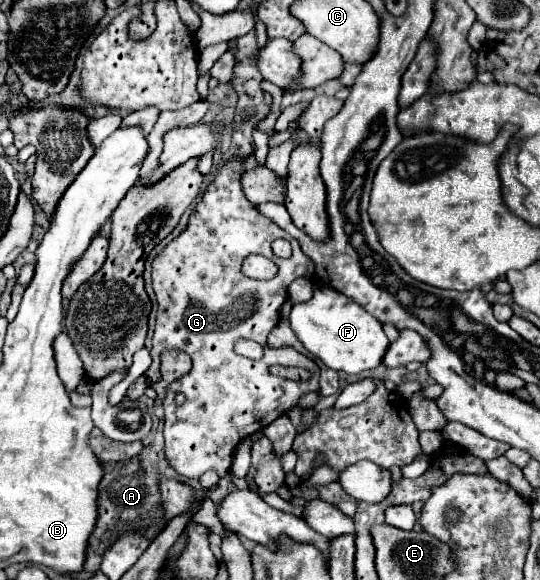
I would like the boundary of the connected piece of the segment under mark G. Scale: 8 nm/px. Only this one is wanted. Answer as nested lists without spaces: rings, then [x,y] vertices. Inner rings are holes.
[[[233,155],[223,163],[223,167],[217,171],[215,179],[205,189],[201,201],[195,205],[195,209],[189,217],[187,229],[177,239],[173,239],[153,261],[153,289],[155,289],[157,301],[159,301],[159,311],[157,311],[157,325],[155,325],[153,347],[151,347],[153,363],[145,375],[151,381],[161,379],[159,355],[163,349],[181,349],[193,359],[193,369],[189,371],[189,375],[169,383],[165,389],[165,399],[163,399],[165,457],[167,457],[169,465],[187,479],[199,479],[205,471],[217,471],[217,475],[223,479],[229,473],[233,453],[243,439],[265,429],[271,421],[281,417],[287,409],[295,407],[295,403],[301,395],[305,395],[309,391],[319,391],[319,367],[315,361],[301,355],[293,347],[271,349],[267,345],[267,335],[281,319],[279,311],[281,311],[283,303],[287,301],[289,283],[297,277],[311,279],[315,273],[315,265],[313,265],[313,261],[309,261],[309,257],[301,251],[299,243],[289,233],[285,233],[277,223],[273,223],[251,201],[245,199],[245,193],[241,189],[241,175],[245,173],[243,163],[245,163],[245,159],[241,155]],[[279,237],[287,239],[293,245],[293,255],[289,259],[279,259],[271,251],[271,243]],[[251,253],[271,259],[279,267],[277,275],[269,281],[255,281],[255,279],[245,277],[241,273],[241,263]],[[239,337],[261,343],[263,357],[259,360],[250,360],[237,355],[234,345]],[[273,365],[303,367],[311,373],[311,379],[289,381],[289,379],[275,377],[269,373],[269,367],[273,367]],[[177,393],[185,395],[183,405],[175,403]]]

